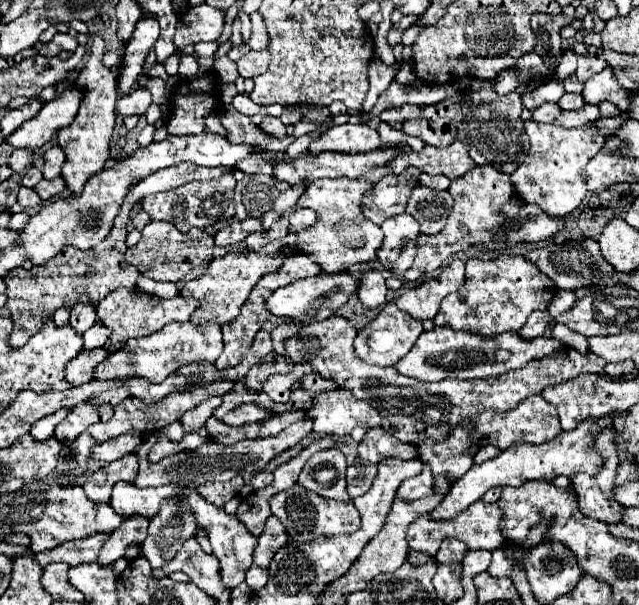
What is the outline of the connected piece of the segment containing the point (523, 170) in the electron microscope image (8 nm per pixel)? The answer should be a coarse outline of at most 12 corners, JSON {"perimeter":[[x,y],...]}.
{"perimeter":[[529,120],[513,172],[527,204],[565,218],[589,194],[585,164],[603,148],[597,120]]}

